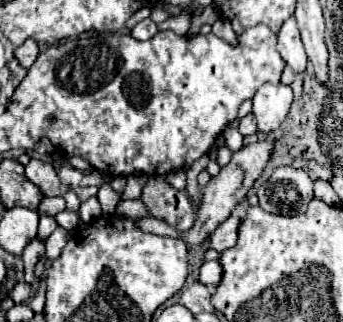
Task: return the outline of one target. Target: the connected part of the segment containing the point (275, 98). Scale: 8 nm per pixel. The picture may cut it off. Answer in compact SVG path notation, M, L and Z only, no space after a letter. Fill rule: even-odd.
M263 84L253 96L253 114L257 118L257 132L271 134L285 120L293 102L291 86Z

